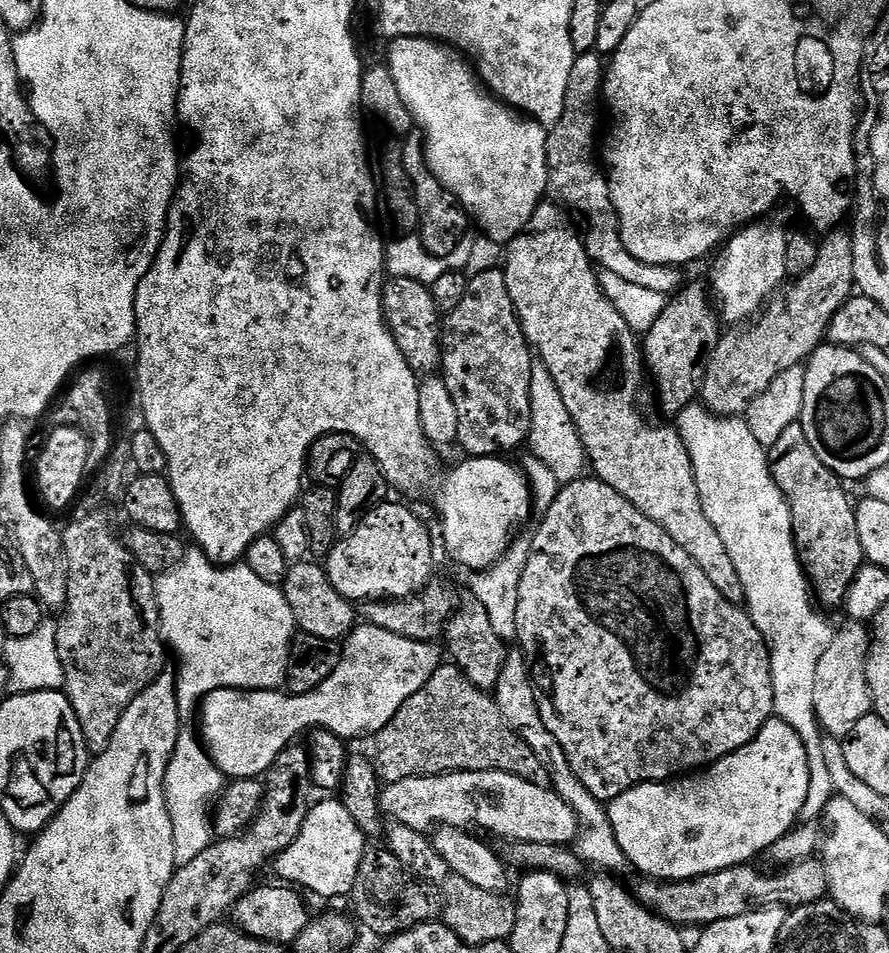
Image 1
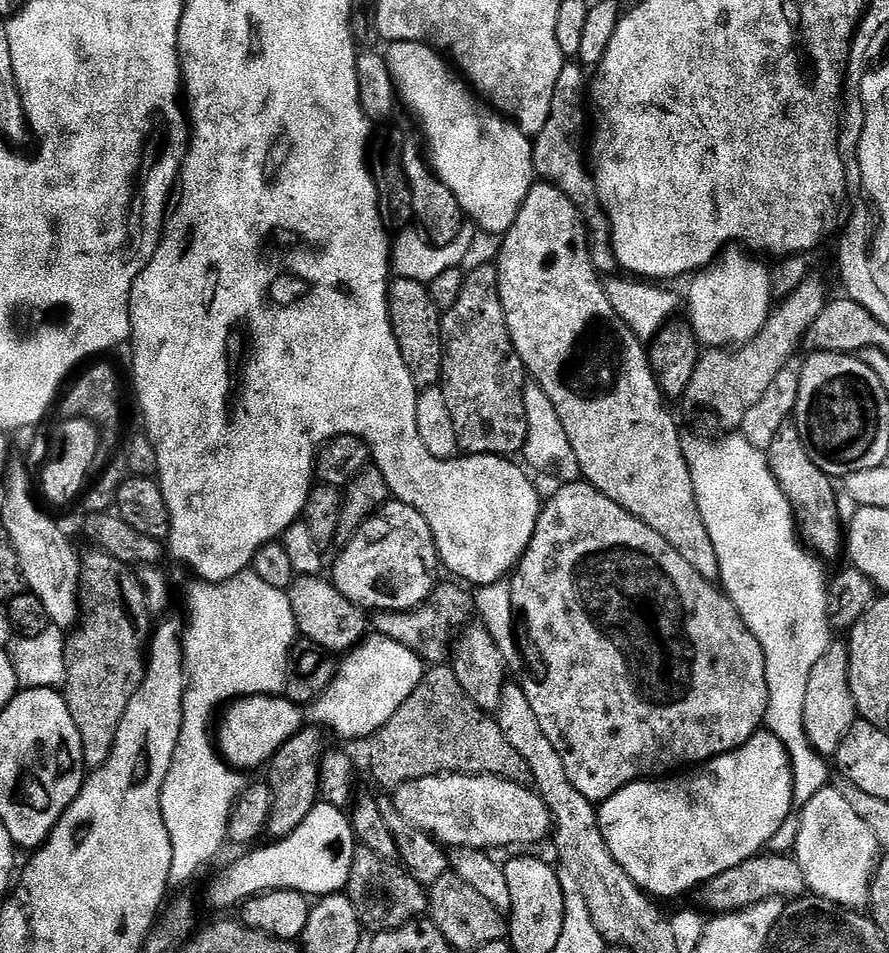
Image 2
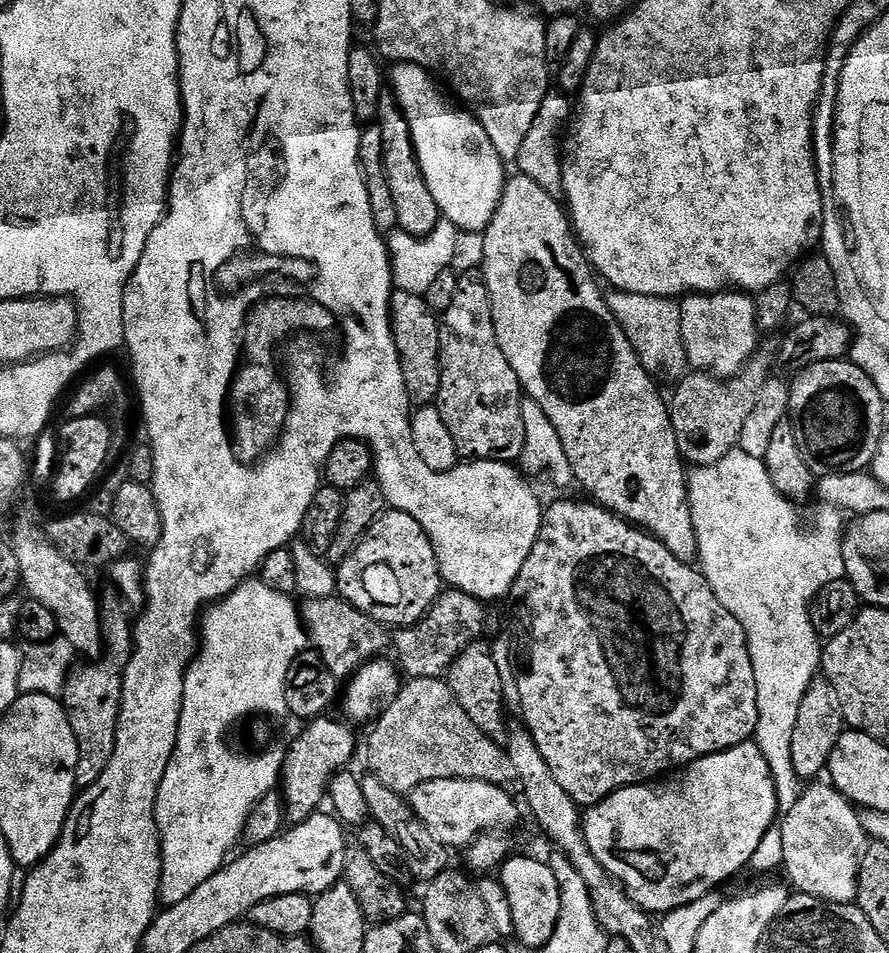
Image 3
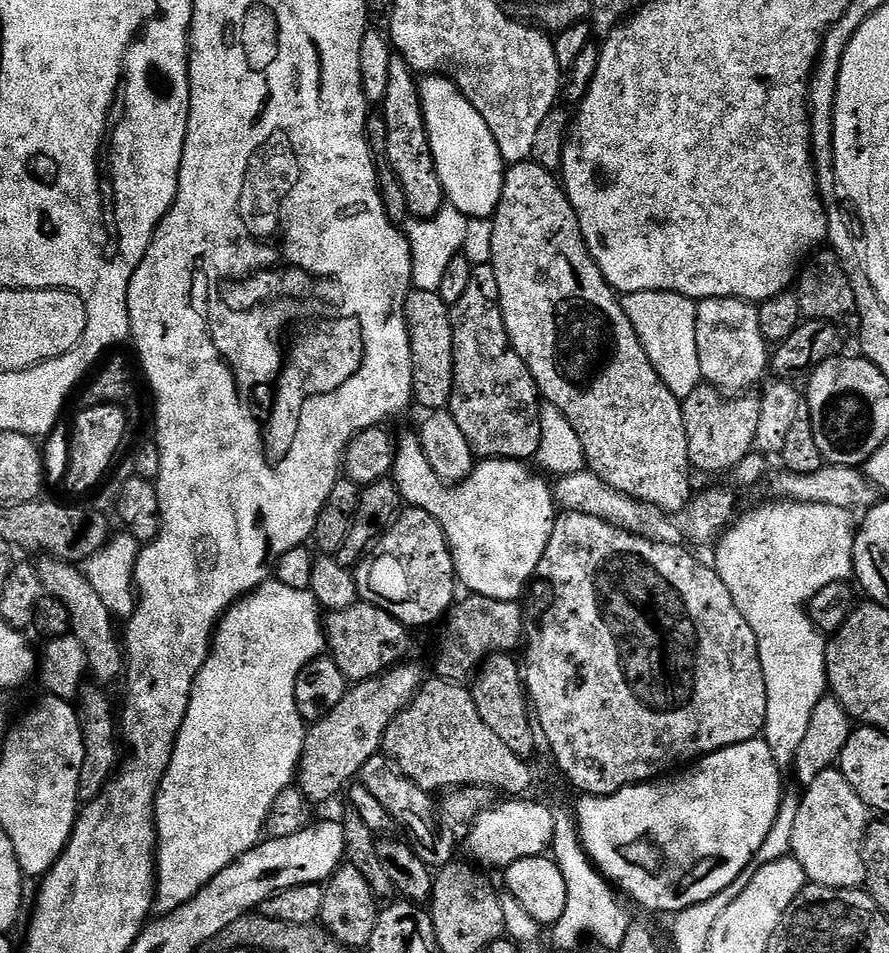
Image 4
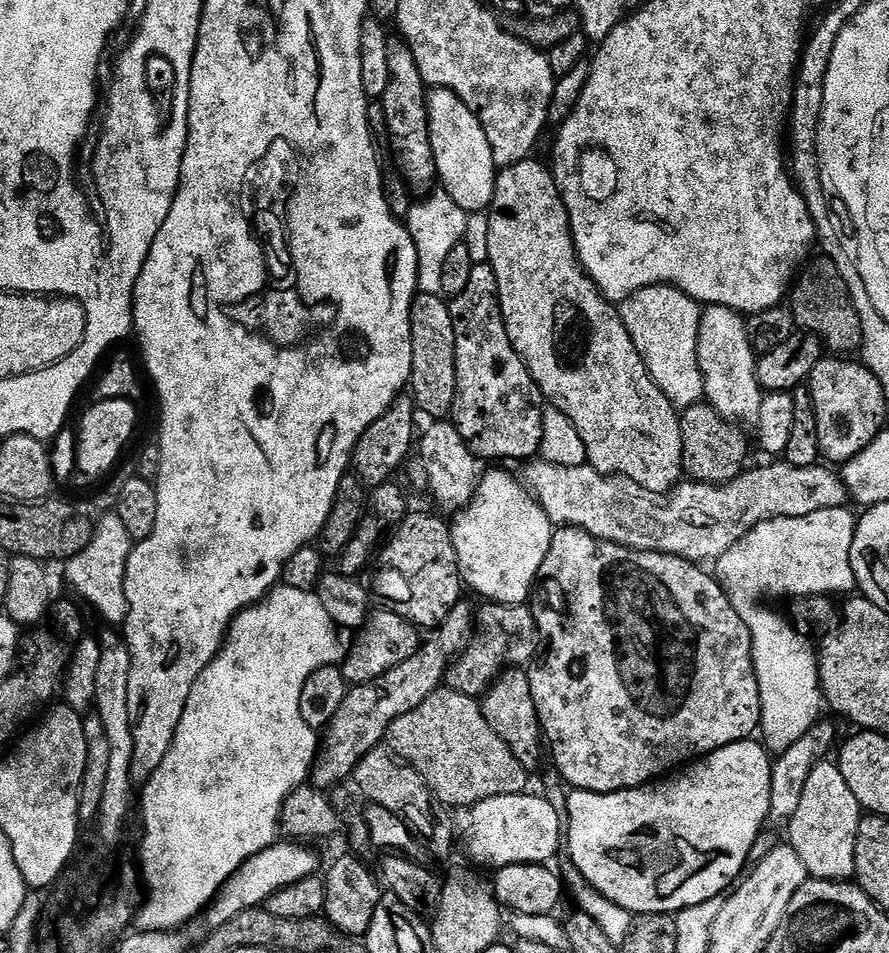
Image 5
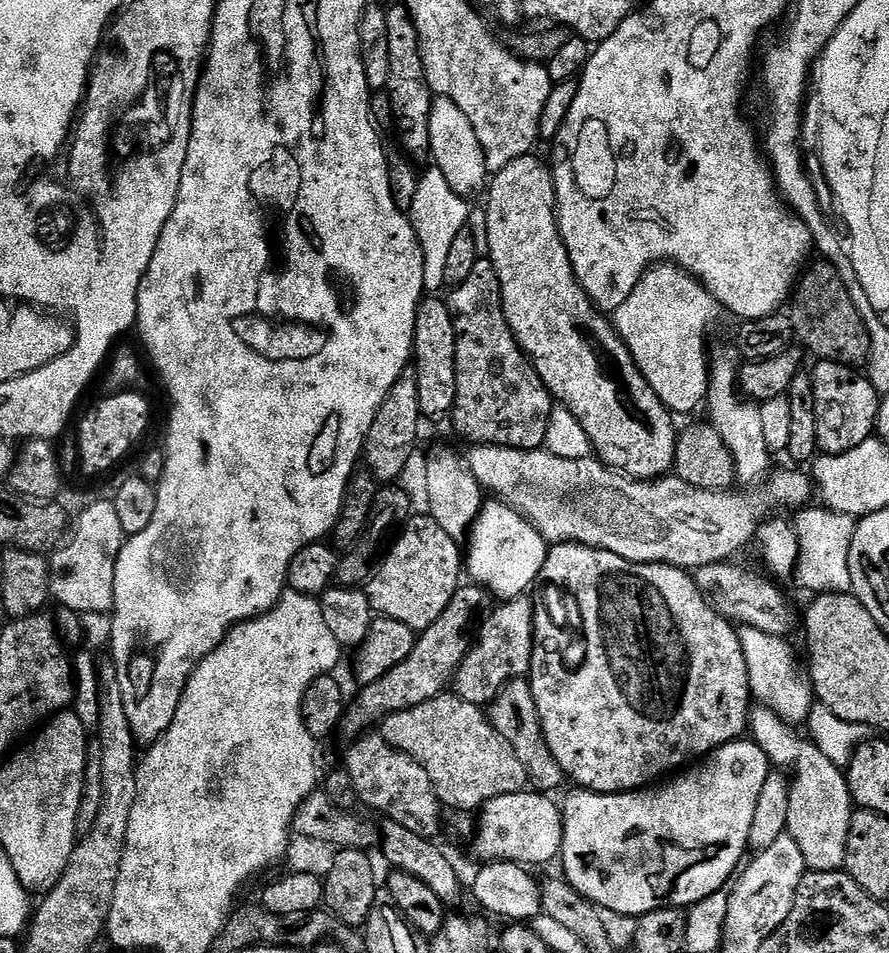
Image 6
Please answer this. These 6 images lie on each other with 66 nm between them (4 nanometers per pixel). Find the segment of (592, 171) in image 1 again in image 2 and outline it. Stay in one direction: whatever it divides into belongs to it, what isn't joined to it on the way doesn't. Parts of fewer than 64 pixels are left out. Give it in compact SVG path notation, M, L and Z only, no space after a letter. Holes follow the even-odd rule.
M565 63L554 92L552 117L534 138L532 157L536 163L537 177L556 188L561 188L580 209L580 215L584 217L586 231L590 237L592 264L596 271L601 274L612 274L618 268L616 256L612 253L612 233L608 227L608 217L596 196L596 181L586 163L584 123L587 122L588 116L584 113L584 104L586 108L586 93L590 88L590 76L586 73L588 72L579 63Z

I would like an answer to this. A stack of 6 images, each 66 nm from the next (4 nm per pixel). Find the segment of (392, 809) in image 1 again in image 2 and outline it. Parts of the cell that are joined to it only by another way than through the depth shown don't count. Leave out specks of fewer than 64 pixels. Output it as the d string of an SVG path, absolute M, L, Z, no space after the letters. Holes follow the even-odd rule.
M445 772L443 776L427 776L417 780L408 780L404 784L399 784L391 793L391 796L392 804L396 807L397 814L409 824L407 826L409 829L415 830L417 833L423 833L441 845L447 846L446 844L449 844L447 847L452 850L456 848L493 850L492 848L508 848L511 844L536 844L539 840L546 839L547 841L554 828L552 812L536 790L522 784L504 780L501 776L470 776L462 772Z

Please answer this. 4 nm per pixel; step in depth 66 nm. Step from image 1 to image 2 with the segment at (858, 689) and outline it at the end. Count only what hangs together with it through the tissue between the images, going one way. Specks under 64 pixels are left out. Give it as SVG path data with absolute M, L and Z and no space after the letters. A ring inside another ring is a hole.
M833 642L826 654L818 658L818 664L812 670L804 704L805 729L814 749L823 756L834 756L842 738L853 727L850 723L849 662L848 649L843 643Z

